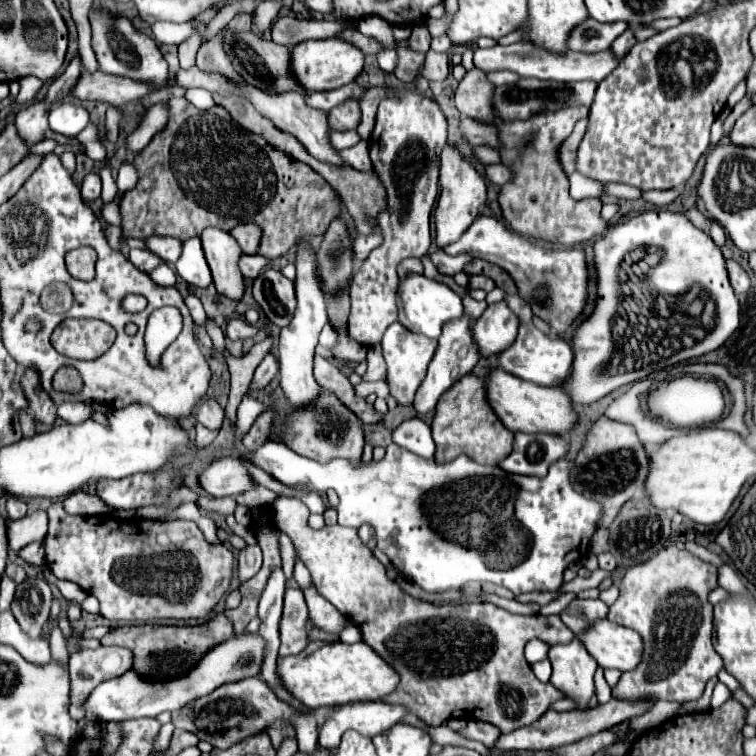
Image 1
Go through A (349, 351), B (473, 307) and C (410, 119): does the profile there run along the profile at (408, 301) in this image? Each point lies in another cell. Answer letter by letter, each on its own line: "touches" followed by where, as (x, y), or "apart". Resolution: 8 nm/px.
A: apart
B: touches (462, 304)
C: touches (395, 300)

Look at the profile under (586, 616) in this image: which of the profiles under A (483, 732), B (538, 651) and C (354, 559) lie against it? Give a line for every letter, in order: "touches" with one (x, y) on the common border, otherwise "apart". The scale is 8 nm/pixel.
A: apart
B: apart
C: touches (566, 625)

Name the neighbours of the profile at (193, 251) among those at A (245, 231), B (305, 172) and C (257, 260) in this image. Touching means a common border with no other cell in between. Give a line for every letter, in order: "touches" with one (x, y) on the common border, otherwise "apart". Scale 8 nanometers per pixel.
A: apart
B: touches (191, 237)
C: apart

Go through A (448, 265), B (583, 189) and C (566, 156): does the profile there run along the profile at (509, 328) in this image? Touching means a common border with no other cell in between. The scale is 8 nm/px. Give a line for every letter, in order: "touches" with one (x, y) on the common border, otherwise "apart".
A: apart
B: apart
C: apart

